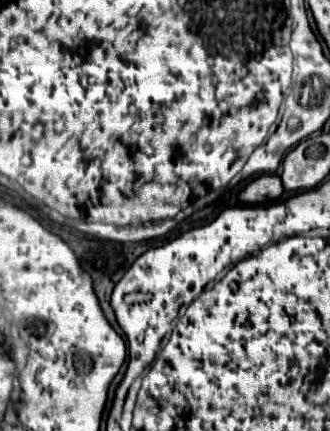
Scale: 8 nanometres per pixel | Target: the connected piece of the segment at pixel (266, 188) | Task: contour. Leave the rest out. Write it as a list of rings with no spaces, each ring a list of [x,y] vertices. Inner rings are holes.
[[[260,175],[256,179],[252,179],[242,191],[240,191],[240,201],[242,203],[266,203],[272,199],[278,199],[284,193],[282,187],[282,179],[278,175]]]

